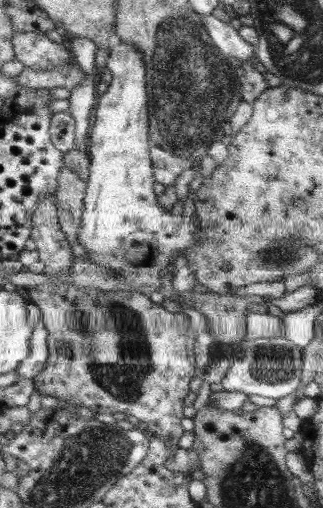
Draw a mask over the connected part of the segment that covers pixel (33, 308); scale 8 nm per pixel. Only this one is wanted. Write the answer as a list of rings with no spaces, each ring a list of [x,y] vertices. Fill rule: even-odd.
[[[32,301],[29,303],[29,315],[36,326],[31,340],[30,356],[16,369],[19,381],[34,380],[46,369],[49,359],[49,331],[40,308]]]

